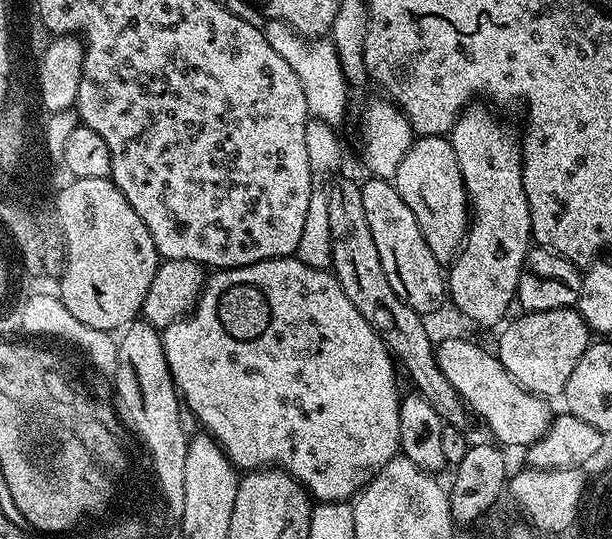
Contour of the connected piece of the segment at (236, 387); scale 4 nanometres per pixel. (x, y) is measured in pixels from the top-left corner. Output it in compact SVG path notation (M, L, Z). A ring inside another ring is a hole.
M298 256L290 257L274 257L272 261L258 261L252 265L242 265L236 269L220 269L212 272L206 278L203 286L203 291L199 295L198 301L195 302L194 309L190 314L181 321L174 321L170 327L162 330L163 350L165 351L165 359L169 365L171 372L172 383L175 385L175 392L181 398L182 404L204 425L206 432L222 447L224 455L231 460L232 466L239 471L254 471L257 469L266 469L274 467L282 469L291 477L295 478L308 494L316 502L320 501L347 501L354 498L368 483L375 478L375 474L381 471L381 467L385 467L385 463L389 457L396 456L400 452L399 448L399 402L401 400L401 392L399 393L399 381L395 378L395 369L397 370L396 362L393 360L393 354L388 349L380 333L376 331L372 325L362 317L360 311L357 311L353 303L349 301L348 296L341 289L341 284L335 278L334 273L325 269L314 269L309 267L303 261L300 261Z

